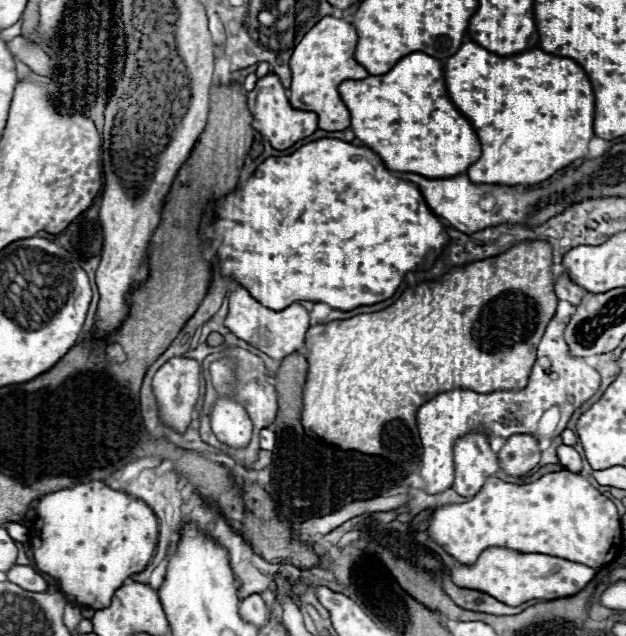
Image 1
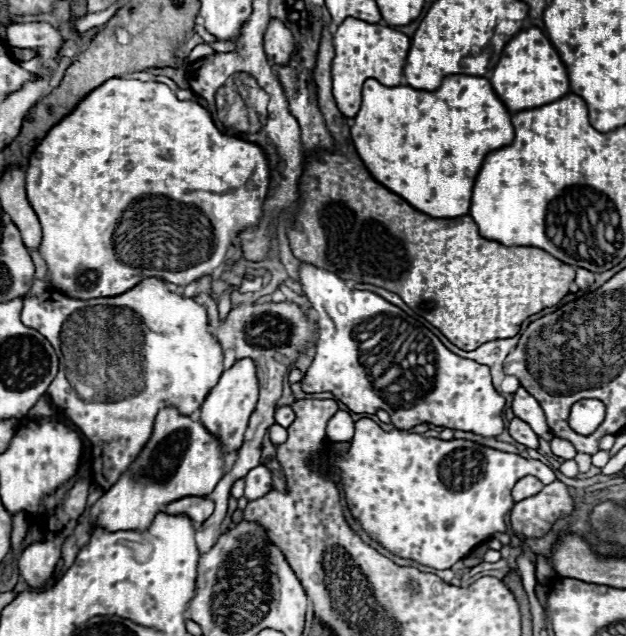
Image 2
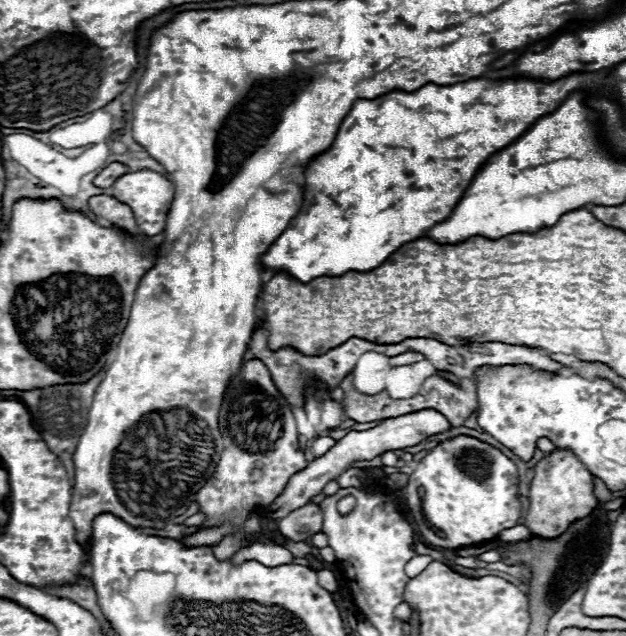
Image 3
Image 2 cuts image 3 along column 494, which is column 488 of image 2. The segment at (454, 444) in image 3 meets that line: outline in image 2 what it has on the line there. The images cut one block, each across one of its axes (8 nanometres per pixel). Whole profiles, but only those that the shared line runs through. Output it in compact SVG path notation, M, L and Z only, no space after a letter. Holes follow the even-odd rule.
M362 418L356 422L356 434L350 450L342 456L328 458L330 470L340 470L340 482L346 492L348 508L362 528L388 548L392 554L412 558L420 564L444 570L470 554L470 550L488 540L494 532L506 532L504 516L514 506L512 488L518 478L532 474L542 484L556 480L554 470L540 460L526 460L518 454L492 450L468 440L440 440L424 438L422 434L408 434L404 430L384 432L374 420Z

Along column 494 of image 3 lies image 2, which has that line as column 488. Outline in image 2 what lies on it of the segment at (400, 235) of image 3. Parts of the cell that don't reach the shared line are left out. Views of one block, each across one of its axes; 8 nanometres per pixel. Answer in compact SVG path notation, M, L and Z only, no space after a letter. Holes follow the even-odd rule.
M454 74L446 76L434 92L414 90L412 86L384 86L372 78L366 80L362 108L354 118L350 135L358 156L382 186L432 218L456 218L468 214L472 186L486 154L508 146L514 138L514 128L508 108L496 96L488 78Z

